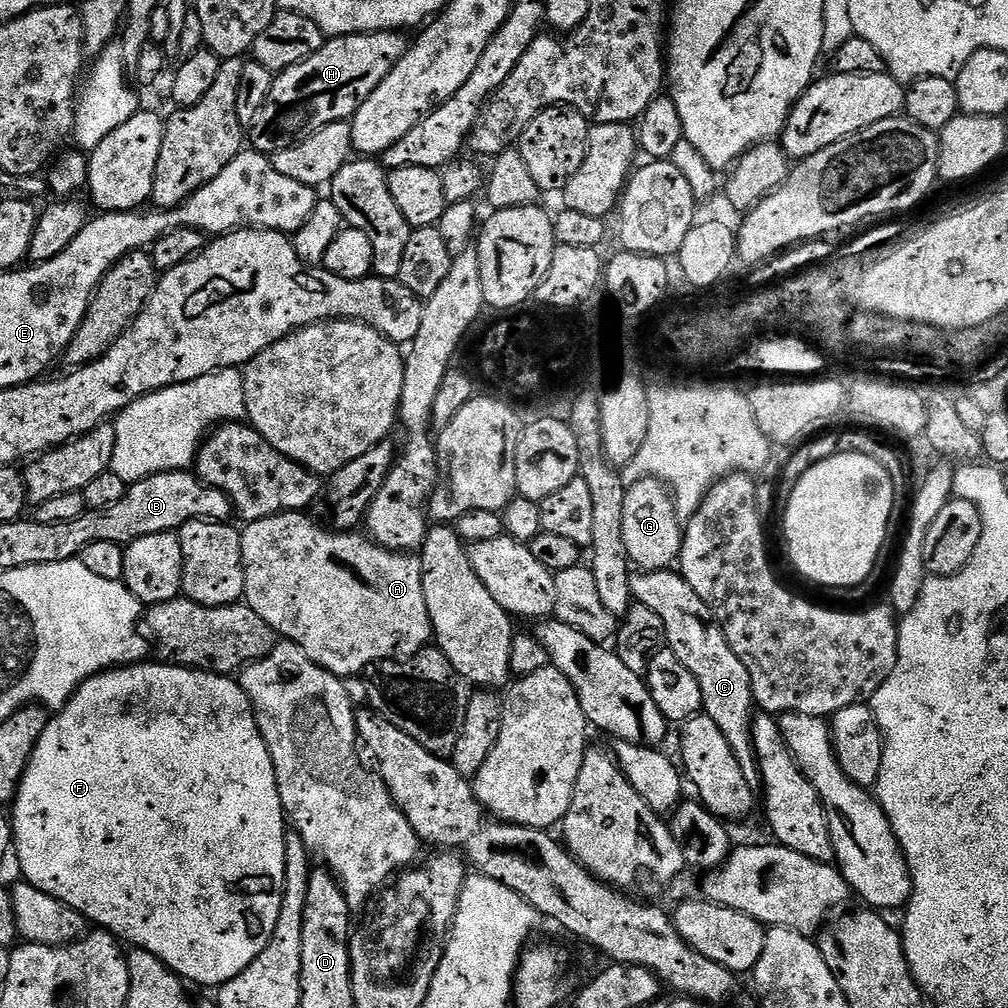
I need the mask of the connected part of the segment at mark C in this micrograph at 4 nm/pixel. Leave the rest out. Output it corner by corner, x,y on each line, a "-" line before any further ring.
665,570
663,572
641,572
637,571
632,577
632,599
642,606
650,606
658,618
662,618
664,623
664,638
667,647
698,678
698,690
702,690
702,712
703,715
714,718
718,730
726,737
726,742
730,742
730,750
734,750
734,758
738,758
738,766
742,766
742,774
746,774
746,782
756,786
760,784
760,767
756,765
756,751
752,745
752,717
754,715
754,701
752,699
752,683
750,674
746,666
742,666
742,658
730,650
730,642
726,642
724,631
720,628
720,623
716,621
716,615
694,594
694,589
690,587
690,582
686,582
684,577
676,570

